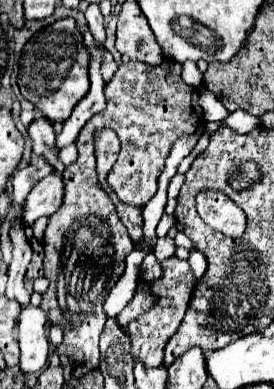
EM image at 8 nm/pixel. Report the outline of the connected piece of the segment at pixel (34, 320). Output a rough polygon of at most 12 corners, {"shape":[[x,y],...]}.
{"shape":[[45,312],[19,314],[23,372],[39,372],[49,358]]}

